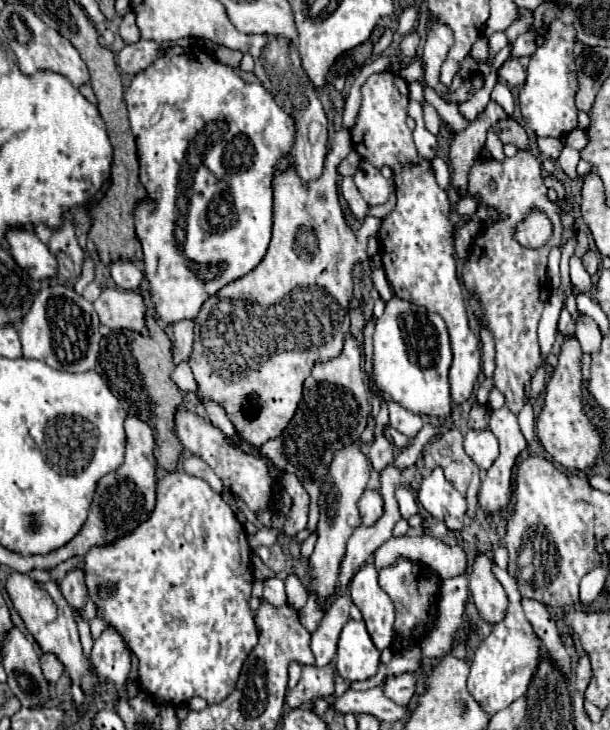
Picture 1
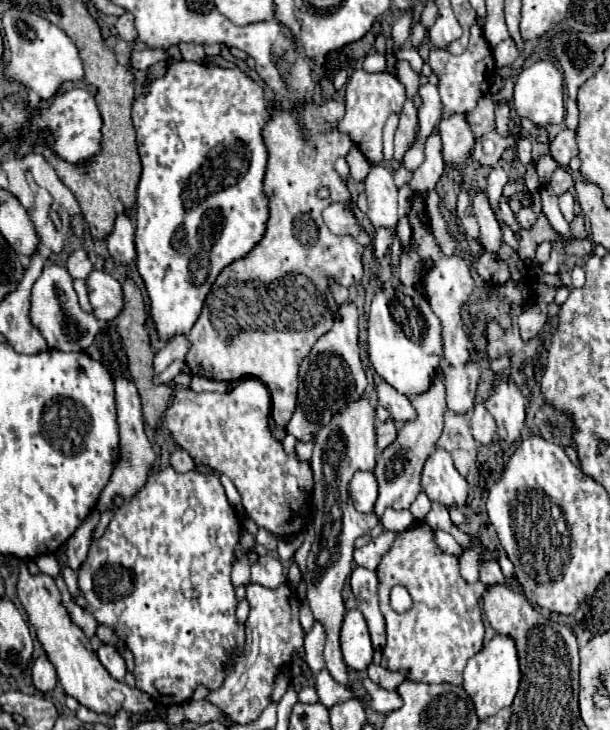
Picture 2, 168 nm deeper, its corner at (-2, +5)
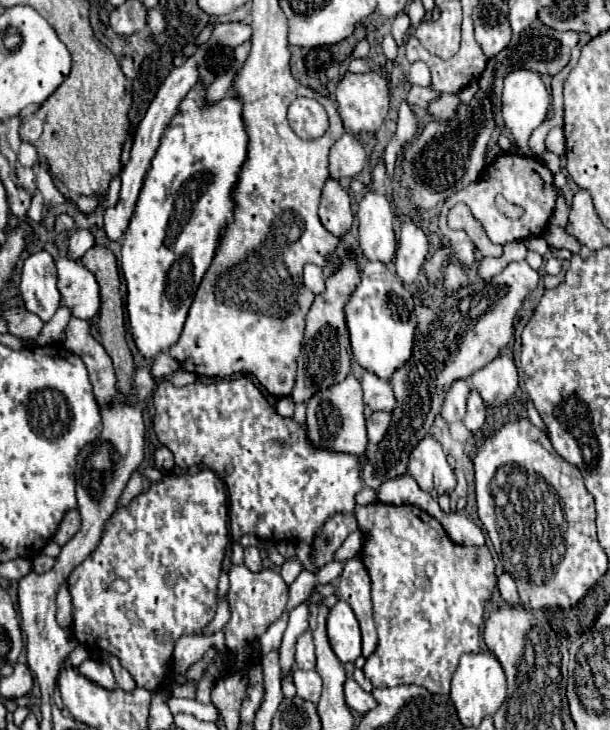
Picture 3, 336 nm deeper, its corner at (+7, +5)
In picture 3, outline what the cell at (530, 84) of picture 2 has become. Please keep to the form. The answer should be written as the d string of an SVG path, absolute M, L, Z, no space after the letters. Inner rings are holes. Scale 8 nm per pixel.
M515 70L505 76L505 86L503 86L503 124L505 128L513 134L515 144L519 146L521 154L531 156L531 150L527 148L527 140L531 132L547 118L547 110L551 106L551 96L537 72L531 70Z

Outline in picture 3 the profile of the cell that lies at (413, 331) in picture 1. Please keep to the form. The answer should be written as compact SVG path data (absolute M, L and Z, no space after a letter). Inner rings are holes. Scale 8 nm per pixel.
M367 260L363 264L363 276L357 288L351 292L349 302L345 304L345 320L349 328L349 340L353 358L369 372L375 372L379 378L389 380L399 364L407 362L411 356L415 340L415 300L403 288L403 282L397 274L389 272L385 264Z

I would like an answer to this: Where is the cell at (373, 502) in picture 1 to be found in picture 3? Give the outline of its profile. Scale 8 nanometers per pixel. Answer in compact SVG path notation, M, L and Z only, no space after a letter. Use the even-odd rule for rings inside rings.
M241 376L207 384L197 380L187 386L173 386L169 380L163 380L153 394L153 404L155 434L159 442L173 452L175 464L179 468L203 464L225 482L233 540L239 540L243 534L253 534L261 540L291 540L313 546L313 540L333 514L353 512L355 494L363 488L357 458L313 446L307 426L297 424L293 418L279 416L251 378Z

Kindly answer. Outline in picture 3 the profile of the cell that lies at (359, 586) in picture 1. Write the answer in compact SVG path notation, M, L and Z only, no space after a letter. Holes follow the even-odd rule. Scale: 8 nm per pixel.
M351 558L345 562L343 574L339 578L339 598L353 608L361 626L363 656L369 658L377 648L377 628L371 610L371 580L361 560Z

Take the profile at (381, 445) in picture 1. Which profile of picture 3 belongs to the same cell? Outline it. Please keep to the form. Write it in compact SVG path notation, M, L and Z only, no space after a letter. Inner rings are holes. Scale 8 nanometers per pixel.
M373 412L373 416L367 420L367 436L371 444L379 444L389 428L391 414L389 412Z

